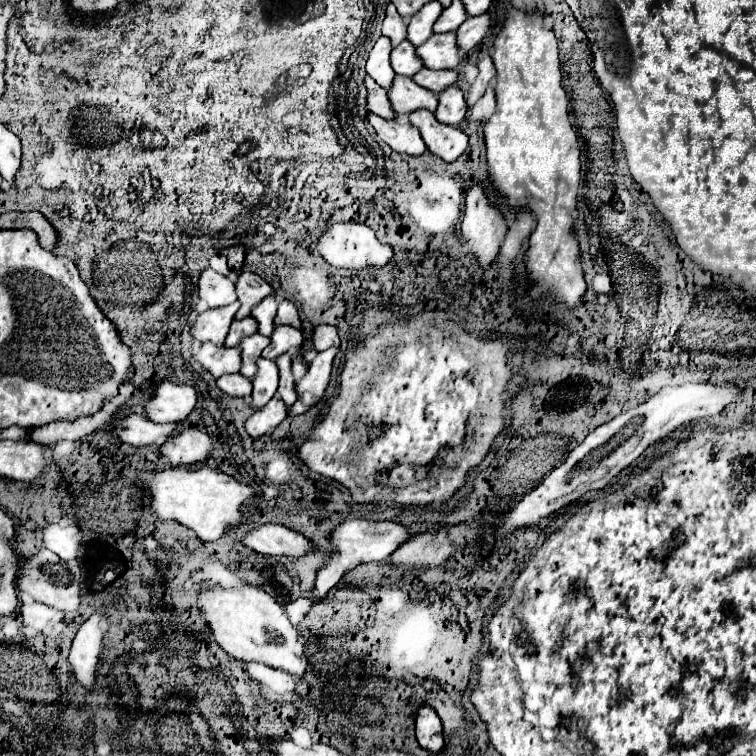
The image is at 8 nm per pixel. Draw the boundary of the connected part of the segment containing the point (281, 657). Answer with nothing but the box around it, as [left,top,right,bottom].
[197,584,309,676]

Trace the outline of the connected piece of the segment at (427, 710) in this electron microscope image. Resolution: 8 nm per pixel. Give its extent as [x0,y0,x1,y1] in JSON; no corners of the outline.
[415,706,443,752]

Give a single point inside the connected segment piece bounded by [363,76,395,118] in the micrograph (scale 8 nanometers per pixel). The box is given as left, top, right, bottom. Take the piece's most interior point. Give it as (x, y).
(376, 97)

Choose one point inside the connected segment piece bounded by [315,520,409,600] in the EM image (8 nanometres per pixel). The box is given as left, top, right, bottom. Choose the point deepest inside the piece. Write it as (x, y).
(354, 542)

